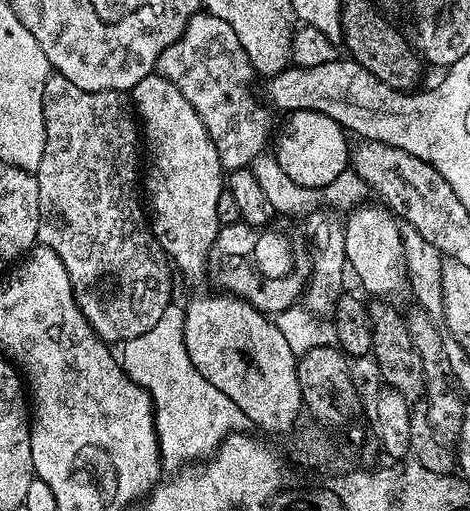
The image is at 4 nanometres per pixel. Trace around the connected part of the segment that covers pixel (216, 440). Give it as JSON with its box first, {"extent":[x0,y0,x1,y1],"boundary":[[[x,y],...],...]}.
{"extent":[121,305,249,472],"boundary":[[[182,305],[167,306],[161,320],[157,320],[149,332],[141,332],[141,336],[133,336],[133,340],[121,346],[124,372],[149,392],[155,405],[159,454],[163,457],[164,467],[171,472],[210,459],[230,434],[246,431],[249,426],[245,412],[241,412],[221,388],[213,388],[213,384],[193,368],[183,339],[184,313]]]}

